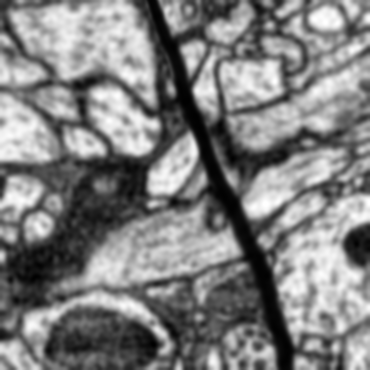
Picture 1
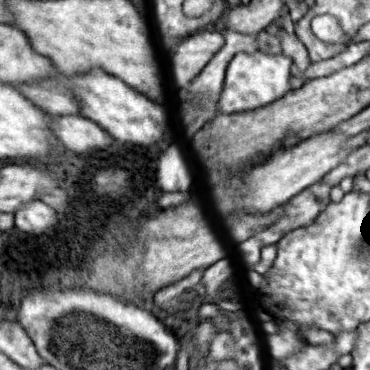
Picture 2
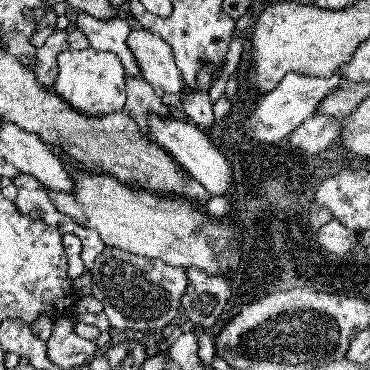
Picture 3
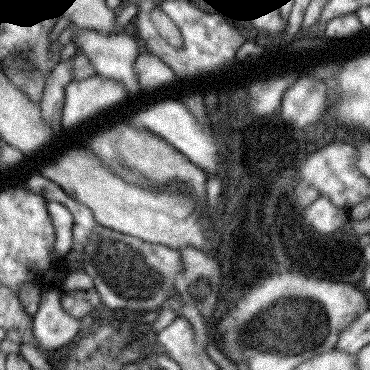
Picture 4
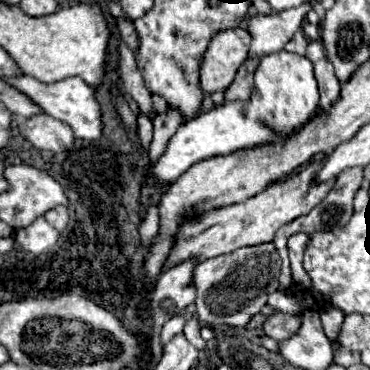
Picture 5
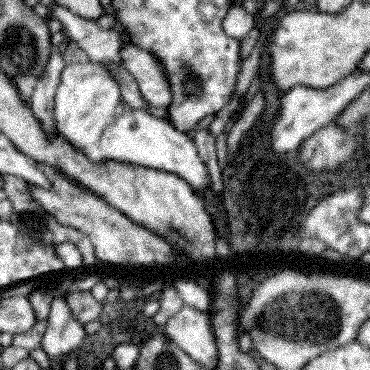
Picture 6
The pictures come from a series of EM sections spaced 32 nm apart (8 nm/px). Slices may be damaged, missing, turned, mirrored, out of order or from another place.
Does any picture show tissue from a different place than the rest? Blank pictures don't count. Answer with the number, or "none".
none

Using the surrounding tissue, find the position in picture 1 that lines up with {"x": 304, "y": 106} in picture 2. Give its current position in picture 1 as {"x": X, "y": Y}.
{"x": 317, "y": 109}

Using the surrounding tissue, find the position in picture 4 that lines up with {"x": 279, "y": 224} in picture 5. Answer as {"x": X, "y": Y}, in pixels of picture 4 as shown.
{"x": 83, "y": 200}

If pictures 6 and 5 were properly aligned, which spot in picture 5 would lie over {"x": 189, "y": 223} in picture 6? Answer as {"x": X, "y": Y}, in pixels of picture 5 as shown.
{"x": 186, "y": 202}

